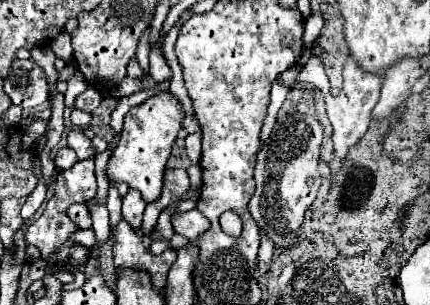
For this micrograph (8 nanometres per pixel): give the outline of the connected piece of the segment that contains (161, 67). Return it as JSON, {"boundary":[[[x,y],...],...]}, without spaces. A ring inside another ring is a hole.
{"boundary":[[[161,30],[161,35],[157,40],[157,43],[150,47],[149,54],[149,62],[150,62],[150,76],[154,78],[157,82],[164,82],[165,79],[169,79],[171,77],[171,71],[169,71],[169,67],[167,67],[167,63],[165,63],[165,59],[159,50],[160,39],[163,37],[164,32]]]}

